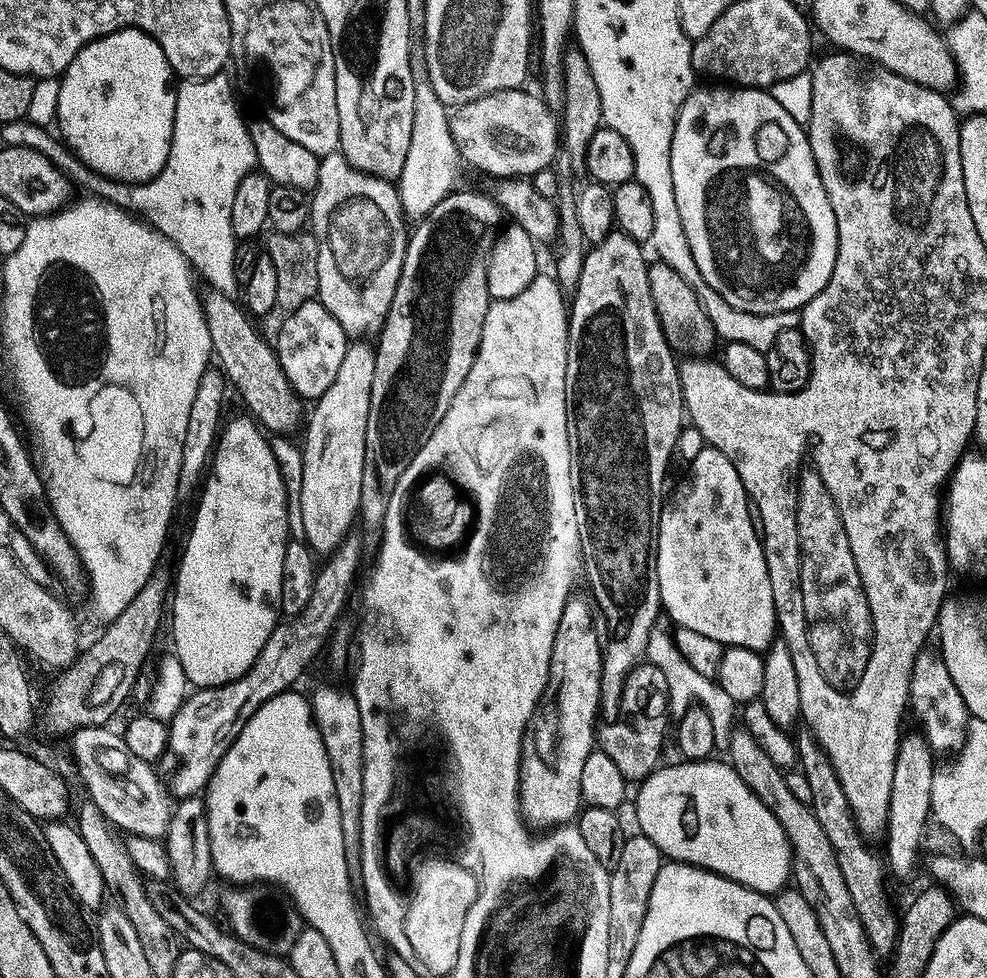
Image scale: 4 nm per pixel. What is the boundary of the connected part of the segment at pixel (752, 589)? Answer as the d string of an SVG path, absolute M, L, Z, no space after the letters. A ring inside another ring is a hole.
M708 445L700 448L690 464L688 476L670 500L665 501L657 516L654 559L661 607L677 627L697 631L718 642L721 647L752 649L763 653L778 634L776 607L769 571L766 570L763 543L747 492L734 464L717 448Z

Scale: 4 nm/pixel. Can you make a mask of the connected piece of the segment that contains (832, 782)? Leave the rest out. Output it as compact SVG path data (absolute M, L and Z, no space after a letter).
M807 730L795 733L794 739L799 767L806 782L810 782L810 807L818 818L818 826L826 830L830 846L834 846L834 858L838 858L838 868L842 870L842 878L846 881L846 888L850 890L850 898L854 902L864 933L868 936L868 943L872 945L877 957L891 957L896 948L896 936L900 933L900 922L898 912L892 909L892 904L888 901L888 888L884 885L885 861L872 853L872 848L868 845L871 843L856 824L854 814L850 810L850 802L846 802L846 790L842 790L842 782L838 782L838 774L830 758L820 749L820 744Z

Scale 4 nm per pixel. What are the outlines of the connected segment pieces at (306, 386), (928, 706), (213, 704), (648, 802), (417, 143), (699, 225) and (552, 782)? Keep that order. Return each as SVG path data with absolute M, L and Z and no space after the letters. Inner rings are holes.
M319 299L298 306L298 310L287 313L283 319L284 325L274 339L276 356L280 359L292 391L301 401L314 402L326 394L326 390L330 390L330 382L334 382L334 377L338 375L342 358L346 358L350 337L342 330L342 326L338 326L334 314L320 304Z
M925 650L916 656L912 671L910 708L911 711L916 711L916 716L924 727L922 735L933 753L959 753L968 733L970 717L966 702L962 702L962 694L958 694L958 686L954 686L954 678L950 678L950 670L946 670L946 662L941 658L939 651Z
M353 527L317 569L310 602L299 615L277 623L259 651L254 665L240 679L222 687L191 691L168 722L167 751L158 764L169 793L177 799L199 795L208 785L218 762L250 717L278 693L289 691L306 666L325 649L346 604L348 590L365 551L363 529Z
M716 759L690 760L679 762L680 764L668 765L665 763L663 766L657 767L656 771L647 776L645 780L639 781L637 788L640 789L636 792L636 824L640 828L637 829L643 836L650 838L654 842L654 846L658 846L661 857L667 858L669 861L678 864L692 864L695 868L704 868L707 872L725 876L727 880L738 882L755 892L763 892L765 894L779 893L789 883L792 876L793 854L790 842L786 838L778 818L774 818L774 814L770 814L770 810L766 810L766 806L762 806L762 802L754 794L754 790L750 790L750 786L746 786L746 782L742 782L742 778L738 778L738 774L732 769L731 764L723 759L720 759L721 761Z
M413 63L412 76L417 80L414 90L414 130L410 130L410 150L406 154L406 166L402 166L398 191L404 216L423 218L457 187L456 175L462 169L462 161L450 130L449 109L438 98L438 94L434 94L432 83L425 78L423 63Z
M743 86L716 87L720 88L704 88L701 92L700 89L691 92L680 108L674 126L674 138L670 142L670 178L674 178L674 202L678 202L678 218L682 218L682 230L686 234L686 242L690 244L690 254L694 254L698 274L702 274L706 286L722 294L722 298L726 298L726 302L730 302L734 310L759 316L795 312L809 304L824 289L826 282L830 282L838 250L838 226L834 222L834 210L830 210L830 198L826 198L826 190L822 186L822 178L810 150L808 133L805 125L796 122L775 101L771 91Z
M569 598L564 603L562 618L558 622L552 643L548 689L544 692L544 701L535 705L531 725L523 738L523 752L520 754L520 815L526 825L538 828L536 830L553 829L577 819L582 808L582 766L594 751L594 733L598 728L596 720L598 721L600 707L600 674L604 671L602 640L596 637L596 628L592 625L593 609L589 601L576 599Z

